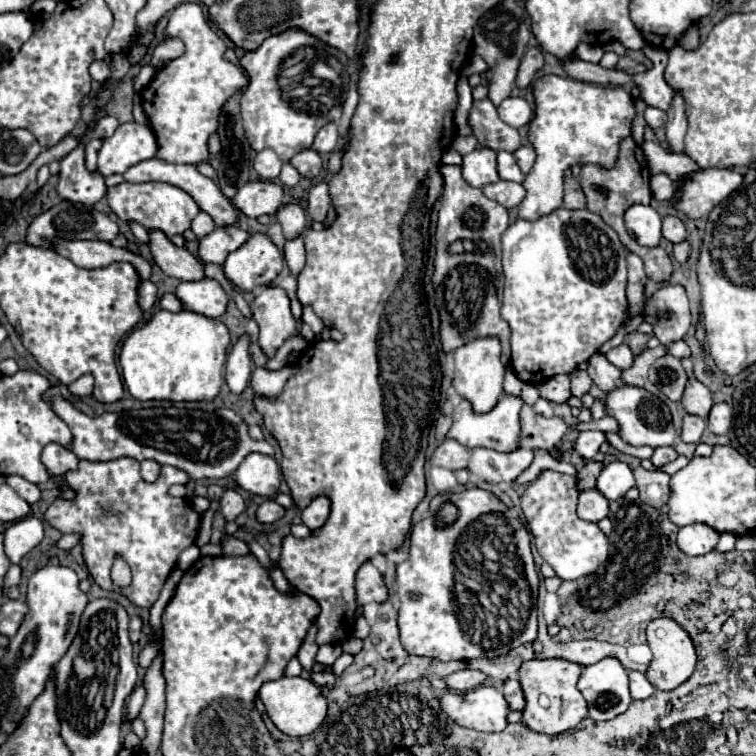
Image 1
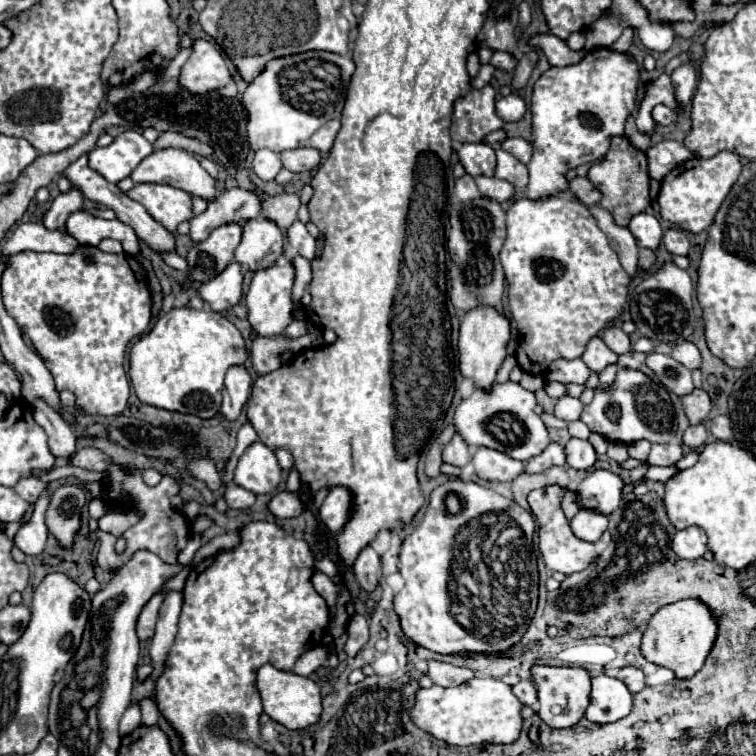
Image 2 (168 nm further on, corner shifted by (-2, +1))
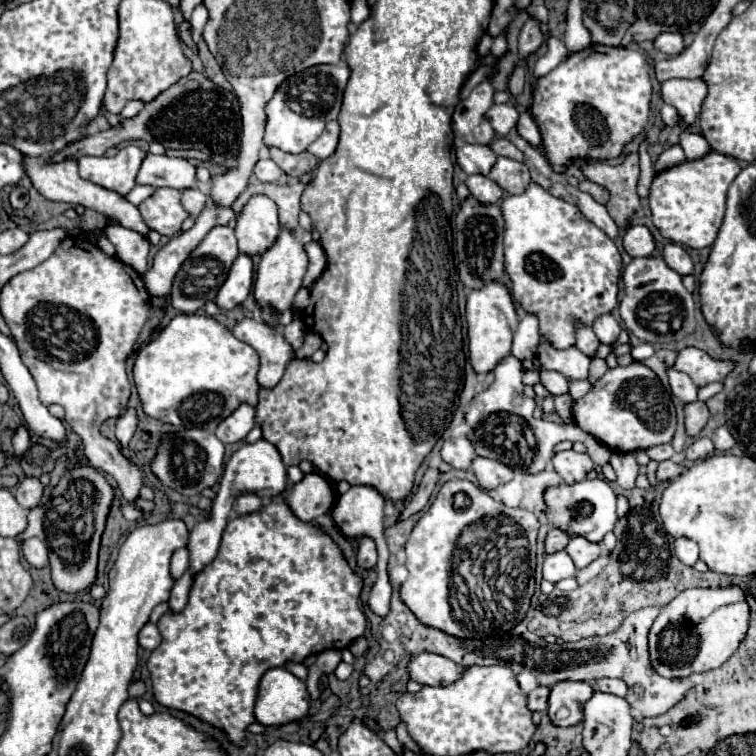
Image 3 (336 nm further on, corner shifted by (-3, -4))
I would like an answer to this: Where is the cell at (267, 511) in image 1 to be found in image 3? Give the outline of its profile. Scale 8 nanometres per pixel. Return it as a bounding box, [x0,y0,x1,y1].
[286,473,334,523]

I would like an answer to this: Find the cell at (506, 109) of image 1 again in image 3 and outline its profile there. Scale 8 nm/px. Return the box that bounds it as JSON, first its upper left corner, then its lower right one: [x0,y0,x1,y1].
[488,103,518,137]

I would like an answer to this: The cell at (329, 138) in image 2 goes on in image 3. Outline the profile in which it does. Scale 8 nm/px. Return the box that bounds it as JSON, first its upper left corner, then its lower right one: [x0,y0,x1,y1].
[308,121,340,159]

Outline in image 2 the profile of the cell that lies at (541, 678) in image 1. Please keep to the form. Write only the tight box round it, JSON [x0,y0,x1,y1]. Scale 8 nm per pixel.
[533,666,591,728]

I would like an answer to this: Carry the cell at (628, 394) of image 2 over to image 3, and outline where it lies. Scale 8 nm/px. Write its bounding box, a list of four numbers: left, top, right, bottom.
[574,363,676,451]

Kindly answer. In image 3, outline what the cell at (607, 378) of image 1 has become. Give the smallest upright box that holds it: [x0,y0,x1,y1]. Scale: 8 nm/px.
[576,327,600,359]

